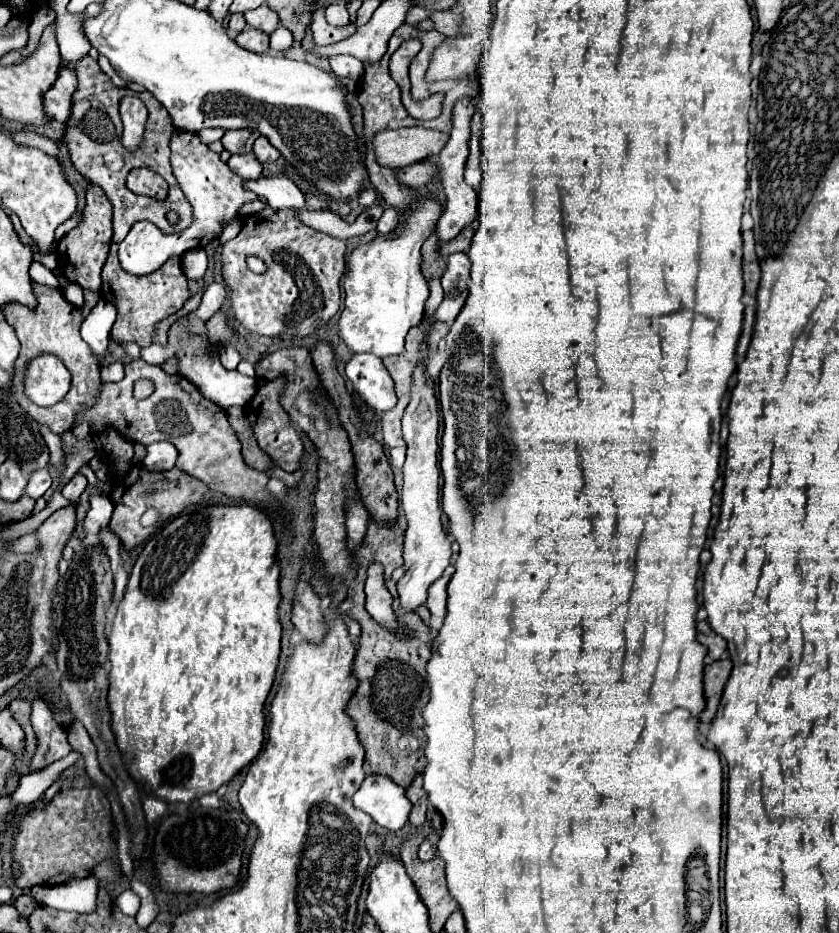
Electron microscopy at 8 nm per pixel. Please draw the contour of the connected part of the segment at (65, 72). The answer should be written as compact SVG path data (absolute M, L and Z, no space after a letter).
M61 69L55 85L45 93L45 109L59 123L67 123L73 105L73 93L77 89L77 77L73 69Z

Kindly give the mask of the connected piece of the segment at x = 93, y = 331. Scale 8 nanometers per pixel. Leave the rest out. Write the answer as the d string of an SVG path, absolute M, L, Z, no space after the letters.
M101 299L91 309L91 313L85 317L85 321L81 325L81 337L91 347L91 351L95 353L99 365L103 365L107 345L109 345L109 339L111 339L109 331L115 323L115 317L117 317L117 309L111 303Z

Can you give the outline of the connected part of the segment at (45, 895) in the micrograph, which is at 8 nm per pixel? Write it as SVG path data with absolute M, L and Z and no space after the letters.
M91 875L87 879L71 879L69 883L55 887L27 887L23 893L31 895L41 905L59 909L59 911L75 911L75 913L93 913L97 905L97 879Z

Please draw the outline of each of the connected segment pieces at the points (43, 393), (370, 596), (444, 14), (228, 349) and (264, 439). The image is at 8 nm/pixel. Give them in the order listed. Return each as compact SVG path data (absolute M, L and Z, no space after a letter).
M41 355L33 359L27 367L25 393L33 403L41 407L51 407L61 401L67 395L69 385L71 375L67 373L67 367L59 363L57 357Z
M373 563L367 571L367 583L365 583L365 595L367 595L367 611L377 621L383 623L383 627L391 631L399 631L399 621L391 609L391 593L387 591L383 583L383 565Z
M431 11L429 19L433 21L435 29L443 35L455 35L457 29L457 15L453 15L451 11Z
M233 345L221 347L219 355L221 355L221 363L227 365L227 369L235 369L239 365L239 361L241 361L241 355L239 355L239 351Z
M275 379L275 381L259 387L259 391L255 393L255 397L251 399L251 403L259 403L259 413L257 413L253 431L255 431L255 437L257 437L259 447L275 461L275 465L279 465L281 469L293 473L301 465L299 461L301 461L301 455L303 455L303 443L301 443L299 433L297 433L295 425L291 423L289 415L279 405L281 391L283 391L283 381L281 379Z

